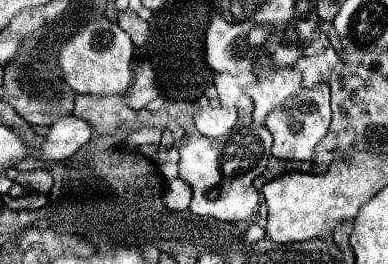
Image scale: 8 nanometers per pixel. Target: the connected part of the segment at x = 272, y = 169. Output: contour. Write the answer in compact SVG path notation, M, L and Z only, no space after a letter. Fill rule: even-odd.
M269 157L267 169L265 169L265 173L255 181L255 187L261 189L265 183L269 183L269 181L273 181L275 177L285 175L285 173L289 173L289 171L307 171L307 173L311 173L311 161L299 163L299 161L281 161L281 159Z

